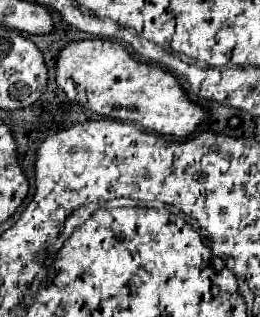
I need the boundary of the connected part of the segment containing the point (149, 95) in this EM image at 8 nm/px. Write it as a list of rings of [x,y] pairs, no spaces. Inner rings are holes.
[[[89,38],[65,44],[57,54],[57,86],[69,100],[77,98],[79,90],[85,90],[87,106],[113,120],[133,120],[147,130],[173,136],[189,136],[203,120],[205,112],[187,100],[177,80],[155,64],[145,64],[135,58],[117,42],[103,38]]]

